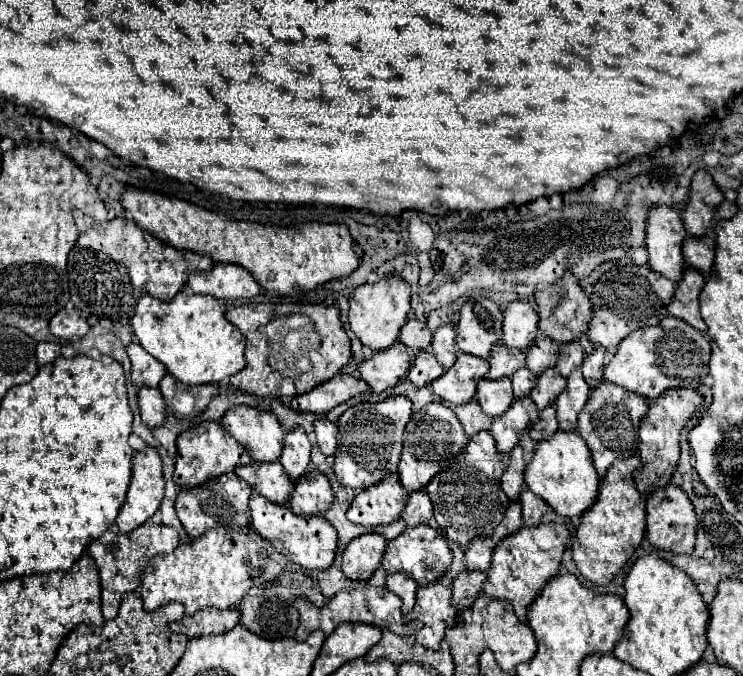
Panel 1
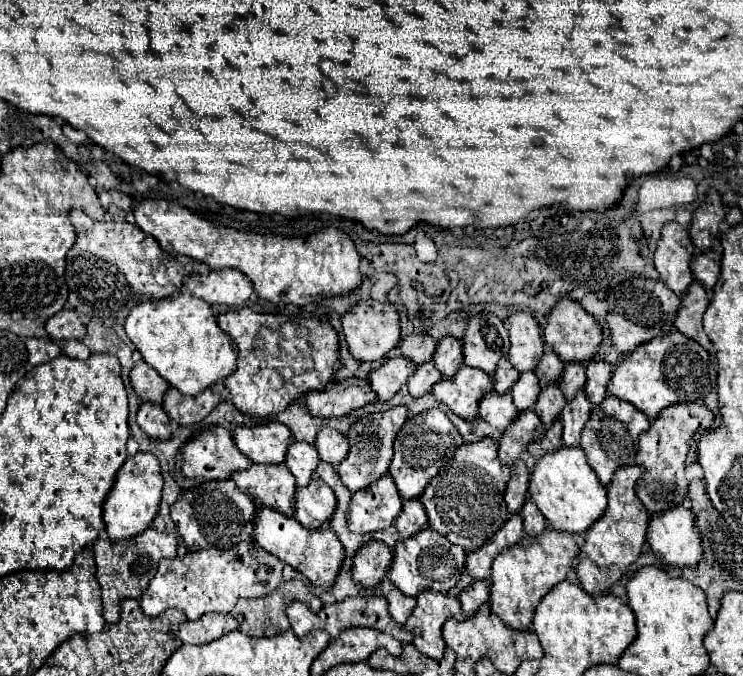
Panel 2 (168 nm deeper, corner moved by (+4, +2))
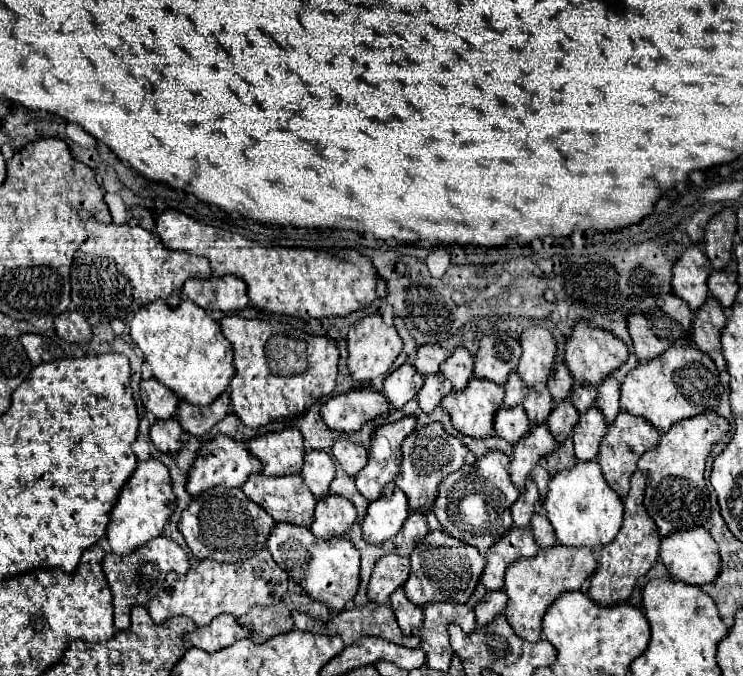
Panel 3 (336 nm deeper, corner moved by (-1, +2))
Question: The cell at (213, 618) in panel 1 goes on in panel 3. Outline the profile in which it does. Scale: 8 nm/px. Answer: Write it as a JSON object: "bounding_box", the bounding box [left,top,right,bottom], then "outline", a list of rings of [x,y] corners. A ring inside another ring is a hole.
{"bounding_box":[187,615,241,653],"outline":[[[219,615],[209,625],[197,627],[193,633],[187,635],[187,639],[199,649],[203,649],[207,653],[215,653],[219,649],[233,645],[237,641],[239,629],[241,629],[241,625],[237,623],[235,617]]]}

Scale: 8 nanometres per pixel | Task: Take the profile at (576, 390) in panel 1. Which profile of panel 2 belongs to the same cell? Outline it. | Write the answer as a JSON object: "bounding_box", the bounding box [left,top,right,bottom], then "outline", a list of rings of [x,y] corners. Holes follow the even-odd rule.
{"bounding_box":[560,389,592,445],"outline":[[[580,389],[574,399],[566,401],[562,413],[560,413],[560,421],[564,425],[564,445],[578,445],[580,443],[580,431],[584,427],[584,423],[588,421],[588,415],[592,411],[592,403],[588,401],[588,397],[584,395],[584,391]]]}

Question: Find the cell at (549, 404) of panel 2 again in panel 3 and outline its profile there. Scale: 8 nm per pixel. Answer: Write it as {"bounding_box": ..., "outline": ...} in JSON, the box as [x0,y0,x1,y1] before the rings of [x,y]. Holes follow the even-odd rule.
{"bounding_box":[549,403,579,443],"outline":[[[559,403],[555,405],[555,411],[549,415],[549,431],[553,433],[553,437],[563,443],[571,433],[573,433],[573,427],[577,425],[579,421],[579,413],[577,409],[573,407],[573,403]]]}

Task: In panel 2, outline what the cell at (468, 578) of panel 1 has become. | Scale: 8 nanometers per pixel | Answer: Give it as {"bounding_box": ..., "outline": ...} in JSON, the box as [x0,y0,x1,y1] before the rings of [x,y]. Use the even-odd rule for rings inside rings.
{"bounding_box":[458,581,490,617],"outline":[[[474,581],[466,591],[460,591],[458,601],[462,605],[464,615],[472,617],[478,611],[478,607],[488,601],[488,587],[490,581]]]}

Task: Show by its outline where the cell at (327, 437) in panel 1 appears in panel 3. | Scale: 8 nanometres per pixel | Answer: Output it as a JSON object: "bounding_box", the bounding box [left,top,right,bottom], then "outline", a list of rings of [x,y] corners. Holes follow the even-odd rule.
{"bounding_box":[333,441,367,477],"outline":[[[337,441],[333,443],[333,455],[341,463],[347,475],[355,477],[367,465],[367,449],[363,445],[351,441]]]}

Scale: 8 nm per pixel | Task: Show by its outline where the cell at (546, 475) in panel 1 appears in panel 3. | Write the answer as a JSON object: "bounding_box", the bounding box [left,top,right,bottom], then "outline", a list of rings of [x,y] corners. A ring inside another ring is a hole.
{"bounding_box":[543,461,623,547],"outline":[[[595,461],[577,463],[575,467],[553,475],[543,507],[557,533],[557,541],[567,547],[605,547],[615,539],[623,521],[623,503],[617,493],[611,491]]]}

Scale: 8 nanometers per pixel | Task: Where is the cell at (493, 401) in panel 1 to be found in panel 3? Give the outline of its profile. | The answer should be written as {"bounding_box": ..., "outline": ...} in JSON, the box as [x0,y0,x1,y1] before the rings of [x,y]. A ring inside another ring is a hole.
{"bounding_box":[495,407,531,445],"outline":[[[523,407],[501,409],[495,415],[495,433],[497,433],[497,437],[505,439],[511,445],[515,445],[523,435],[527,435],[529,429],[531,429],[531,423],[529,423]]]}

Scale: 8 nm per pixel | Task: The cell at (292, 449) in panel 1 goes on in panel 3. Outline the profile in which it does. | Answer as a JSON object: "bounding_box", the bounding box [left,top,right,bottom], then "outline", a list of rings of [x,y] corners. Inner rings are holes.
{"bounding_box":[301,451,335,499],"outline":[[[325,451],[305,453],[305,463],[303,463],[301,473],[307,487],[313,491],[317,499],[329,495],[329,483],[335,477],[335,463]]]}

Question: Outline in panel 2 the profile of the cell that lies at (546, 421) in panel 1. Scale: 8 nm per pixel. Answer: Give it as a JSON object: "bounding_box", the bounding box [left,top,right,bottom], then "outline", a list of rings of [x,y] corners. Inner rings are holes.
{"bounding_box":[528,419,562,457],"outline":[[[556,419],[552,423],[552,427],[546,429],[546,433],[540,441],[534,441],[528,445],[528,451],[538,457],[538,455],[544,455],[548,451],[556,451],[560,445],[562,445],[562,423],[560,423],[560,419]]]}

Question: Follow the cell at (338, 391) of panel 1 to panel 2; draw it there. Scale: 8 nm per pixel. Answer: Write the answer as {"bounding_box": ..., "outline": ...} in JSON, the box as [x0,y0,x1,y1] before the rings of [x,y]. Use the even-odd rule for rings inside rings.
{"bounding_box":[304,377,376,417],"outline":[[[350,377],[344,381],[332,383],[324,391],[308,391],[304,397],[306,397],[306,407],[310,415],[342,417],[366,403],[372,403],[376,399],[376,393],[372,391],[366,379]]]}

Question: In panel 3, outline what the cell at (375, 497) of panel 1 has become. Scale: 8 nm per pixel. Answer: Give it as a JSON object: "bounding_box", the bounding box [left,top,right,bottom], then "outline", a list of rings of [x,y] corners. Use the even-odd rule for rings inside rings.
{"bounding_box":[361,483,409,545],"outline":[[[389,483],[383,495],[377,501],[369,503],[367,515],[361,521],[363,539],[373,545],[385,543],[387,539],[399,533],[407,517],[409,517],[409,507],[405,493],[395,483]]]}

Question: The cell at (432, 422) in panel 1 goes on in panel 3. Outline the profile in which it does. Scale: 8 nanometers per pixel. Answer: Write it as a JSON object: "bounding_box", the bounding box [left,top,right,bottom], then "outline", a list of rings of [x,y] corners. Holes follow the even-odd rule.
{"bounding_box":[395,423,475,511],"outline":[[[431,423],[425,425],[421,429],[415,429],[413,435],[409,435],[403,445],[403,463],[401,463],[401,471],[395,479],[397,487],[407,495],[409,499],[409,509],[411,511],[429,511],[435,497],[437,497],[437,489],[439,483],[453,471],[459,471],[463,465],[469,465],[475,461],[475,455],[453,435],[445,433],[441,423]]]}

